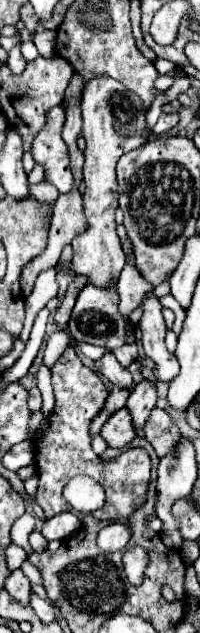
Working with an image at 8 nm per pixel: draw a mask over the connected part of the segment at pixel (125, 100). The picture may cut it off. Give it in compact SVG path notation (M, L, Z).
M98 75L92 83L84 85L82 95L82 135L86 139L84 149L84 219L86 231L76 235L72 241L74 259L72 269L78 275L88 277L94 287L100 289L116 289L116 281L124 267L124 251L120 245L120 237L116 233L114 213L118 209L118 183L116 183L116 163L118 159L136 147L140 147L146 137L146 113L140 97L128 91L120 81Z

